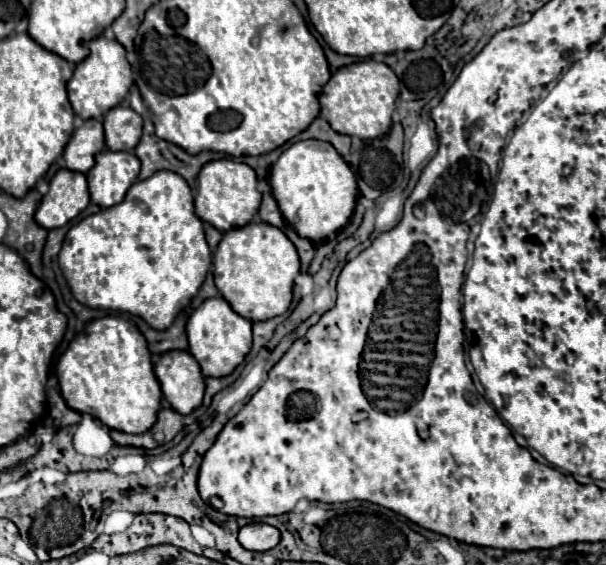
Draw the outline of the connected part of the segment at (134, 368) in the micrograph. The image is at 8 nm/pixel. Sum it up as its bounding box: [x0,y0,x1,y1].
[56,315,162,433]

